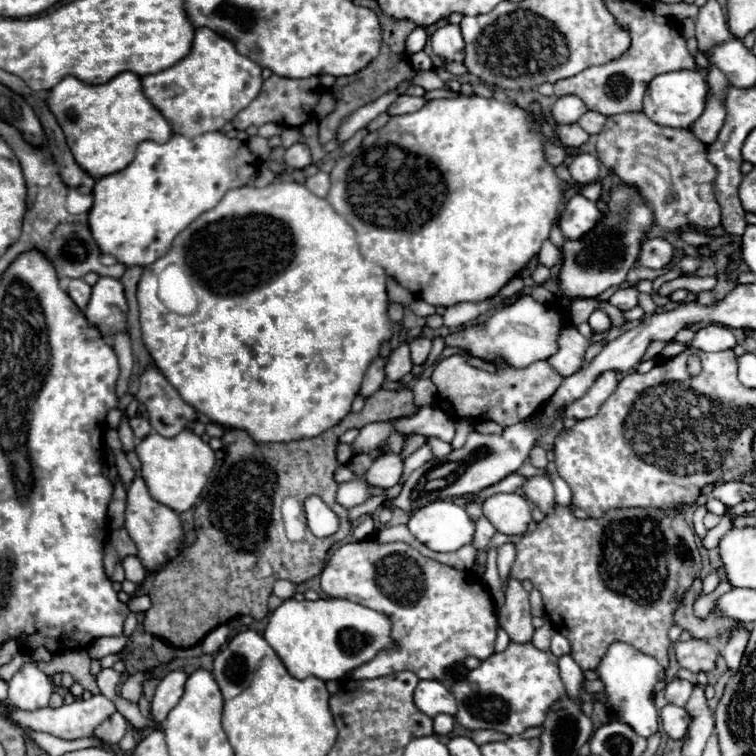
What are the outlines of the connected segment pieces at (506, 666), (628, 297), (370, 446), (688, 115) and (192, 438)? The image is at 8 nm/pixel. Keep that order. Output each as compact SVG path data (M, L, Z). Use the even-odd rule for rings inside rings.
M509 642L503 652L495 652L481 660L477 668L469 670L465 678L457 680L451 692L457 702L457 724L467 730L493 728L513 736L525 732L531 726L543 724L549 706L553 706L553 702L565 694L565 686L559 676L557 656L537 650L531 642Z
M619 288L619 290L615 290L615 294L609 298L609 304L637 304L637 294L639 294L639 292L635 292L635 288L627 288L627 290Z
M371 422L363 426L351 444L357 454L367 454L375 448L381 448L393 432L393 422Z
M699 68L657 74L657 78L653 78L647 86L647 92L643 98L643 112L661 126L691 128L691 124L705 110L705 96L707 96L707 84L705 84L703 74L699 72Z
M189 428L173 438L151 432L137 444L135 452L141 460L141 474L149 486L151 496L175 512L185 512L195 504L215 464L215 452L211 450L211 446Z

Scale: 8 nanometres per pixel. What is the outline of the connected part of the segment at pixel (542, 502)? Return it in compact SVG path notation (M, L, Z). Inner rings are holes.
M535 476L535 478L529 478L525 484L525 494L527 498L539 506L539 510L543 514L549 514L549 510L553 510L553 504L555 504L555 498L553 498L553 484L547 476Z

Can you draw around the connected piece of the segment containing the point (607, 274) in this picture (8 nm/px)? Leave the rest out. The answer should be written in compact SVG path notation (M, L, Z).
M617 186L611 190L607 202L609 212L603 214L601 222L581 240L565 240L563 244L563 266L559 272L559 284L565 298L597 298L605 290L619 286L635 260L639 258L641 240L653 226L653 212L643 202L641 194L633 186Z

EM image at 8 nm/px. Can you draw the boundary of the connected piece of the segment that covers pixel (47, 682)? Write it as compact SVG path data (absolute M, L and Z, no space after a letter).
M37 662L23 664L9 680L9 704L21 710L37 710L49 704L55 684Z

